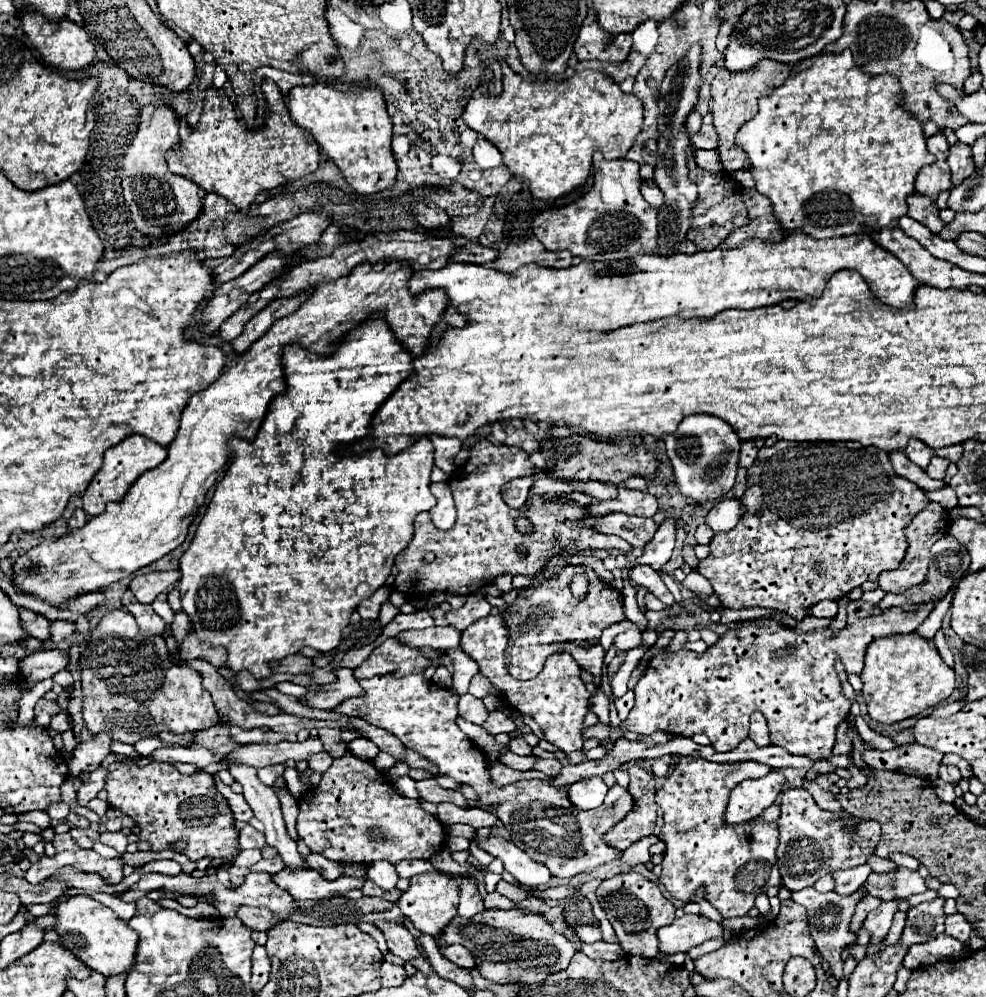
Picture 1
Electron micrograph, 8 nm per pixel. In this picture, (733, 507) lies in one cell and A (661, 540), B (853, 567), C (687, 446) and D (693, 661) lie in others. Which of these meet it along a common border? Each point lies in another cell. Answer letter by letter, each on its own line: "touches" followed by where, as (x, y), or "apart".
A: apart
B: touches (737, 521)
C: touches (718, 500)
D: apart

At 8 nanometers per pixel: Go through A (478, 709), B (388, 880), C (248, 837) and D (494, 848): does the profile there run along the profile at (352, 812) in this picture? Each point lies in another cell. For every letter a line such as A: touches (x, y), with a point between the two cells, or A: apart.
A: apart
B: touches (379, 861)
C: apart
D: apart

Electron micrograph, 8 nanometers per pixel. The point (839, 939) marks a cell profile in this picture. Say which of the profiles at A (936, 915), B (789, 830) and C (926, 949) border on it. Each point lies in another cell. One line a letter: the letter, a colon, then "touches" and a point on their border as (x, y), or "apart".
A: apart
B: touches (802, 888)
C: apart

